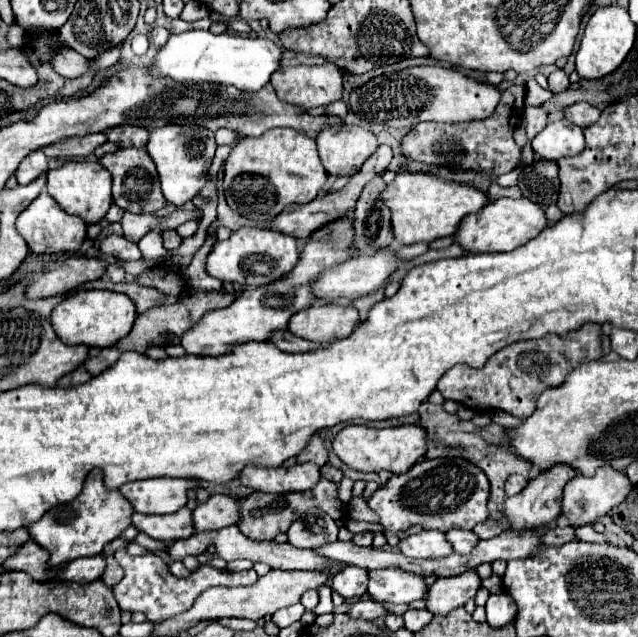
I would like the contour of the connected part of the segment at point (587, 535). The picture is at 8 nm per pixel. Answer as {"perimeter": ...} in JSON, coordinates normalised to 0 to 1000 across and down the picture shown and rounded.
{"perimeter":[[[925,823],[922,826],[909,826],[909,829],[900,829],[900,838],[906,848],[915,848],[915,851],[931,851],[931,854],[944,854],[944,851],[956,851],[947,838],[937,838]]]}

